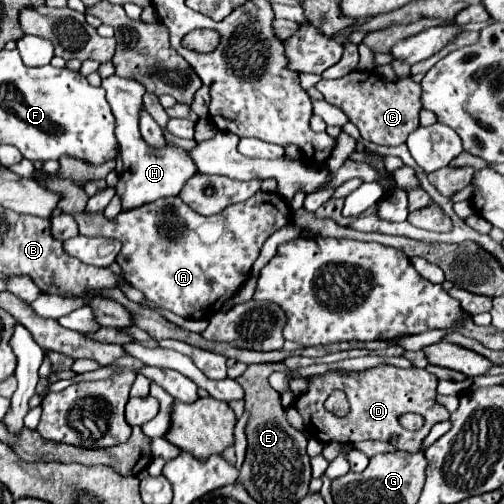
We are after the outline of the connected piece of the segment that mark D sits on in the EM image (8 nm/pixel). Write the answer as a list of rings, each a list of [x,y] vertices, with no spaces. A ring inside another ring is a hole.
[[[377,366],[371,370],[371,384],[361,384],[357,374],[345,372],[327,372],[323,376],[313,376],[309,378],[309,390],[295,400],[295,408],[303,418],[307,434],[323,444],[355,444],[361,440],[383,440],[391,442],[397,450],[403,452],[419,452],[429,430],[437,422],[449,420],[449,412],[437,402],[437,378],[421,368],[401,370],[395,366]],[[333,390],[343,390],[351,404],[351,412],[345,418],[327,412],[323,406],[323,402]],[[407,412],[423,416],[425,424],[421,430],[409,432],[407,428],[399,426],[399,416]]]

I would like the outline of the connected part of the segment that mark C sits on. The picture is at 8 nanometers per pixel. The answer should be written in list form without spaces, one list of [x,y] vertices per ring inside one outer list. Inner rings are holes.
[[[353,70],[351,74],[337,80],[319,80],[315,88],[323,94],[323,98],[341,108],[349,122],[353,122],[361,138],[381,146],[399,146],[407,140],[407,136],[417,128],[417,112],[421,110],[421,86],[411,78],[399,82],[383,82],[377,70]]]

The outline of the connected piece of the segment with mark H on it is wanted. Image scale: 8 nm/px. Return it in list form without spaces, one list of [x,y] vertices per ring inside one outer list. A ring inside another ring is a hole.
[[[109,76],[103,80],[101,86],[107,92],[107,102],[113,110],[115,124],[117,124],[115,136],[123,158],[123,174],[115,190],[117,194],[123,196],[123,210],[143,206],[157,198],[177,196],[179,190],[187,184],[187,178],[197,174],[197,166],[195,162],[191,162],[191,156],[183,148],[177,148],[173,144],[165,144],[163,148],[153,148],[147,146],[147,142],[143,142],[139,131],[139,111],[143,105],[145,88],[139,82],[121,76]]]

